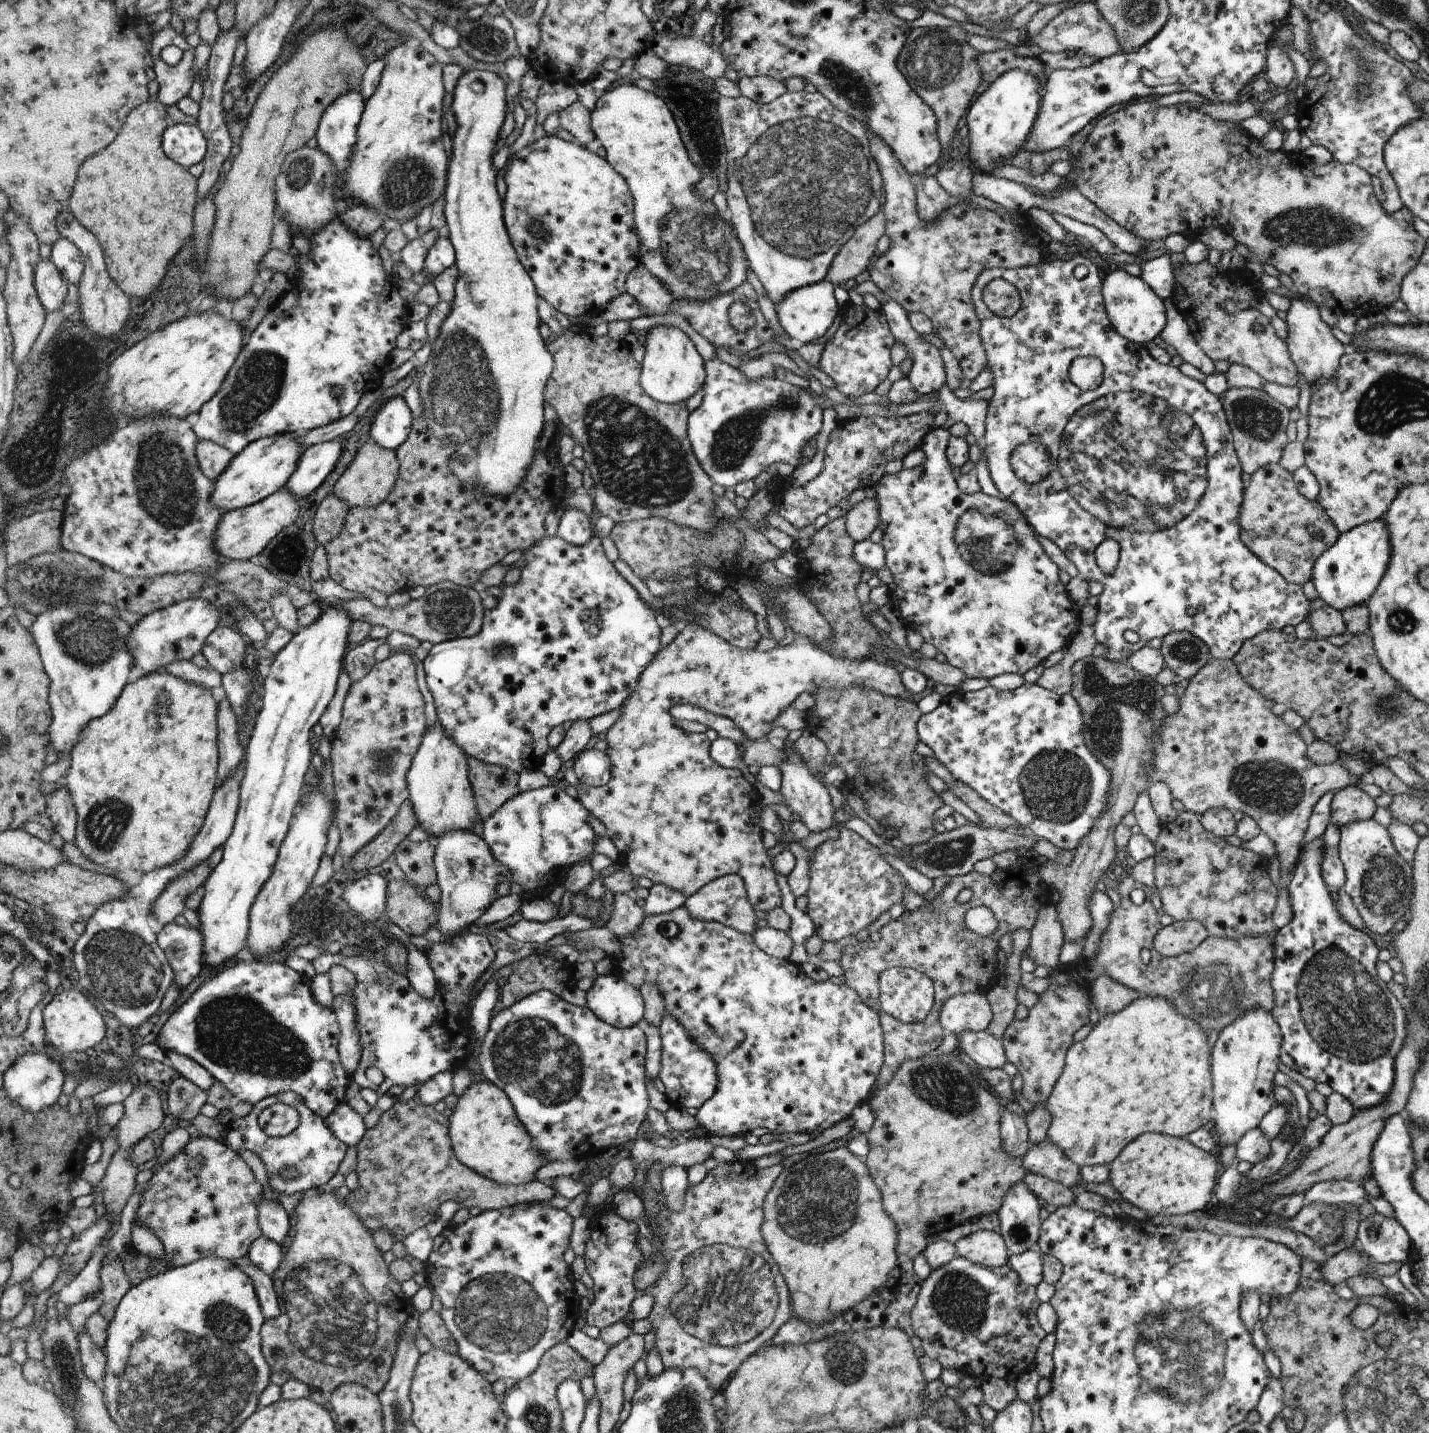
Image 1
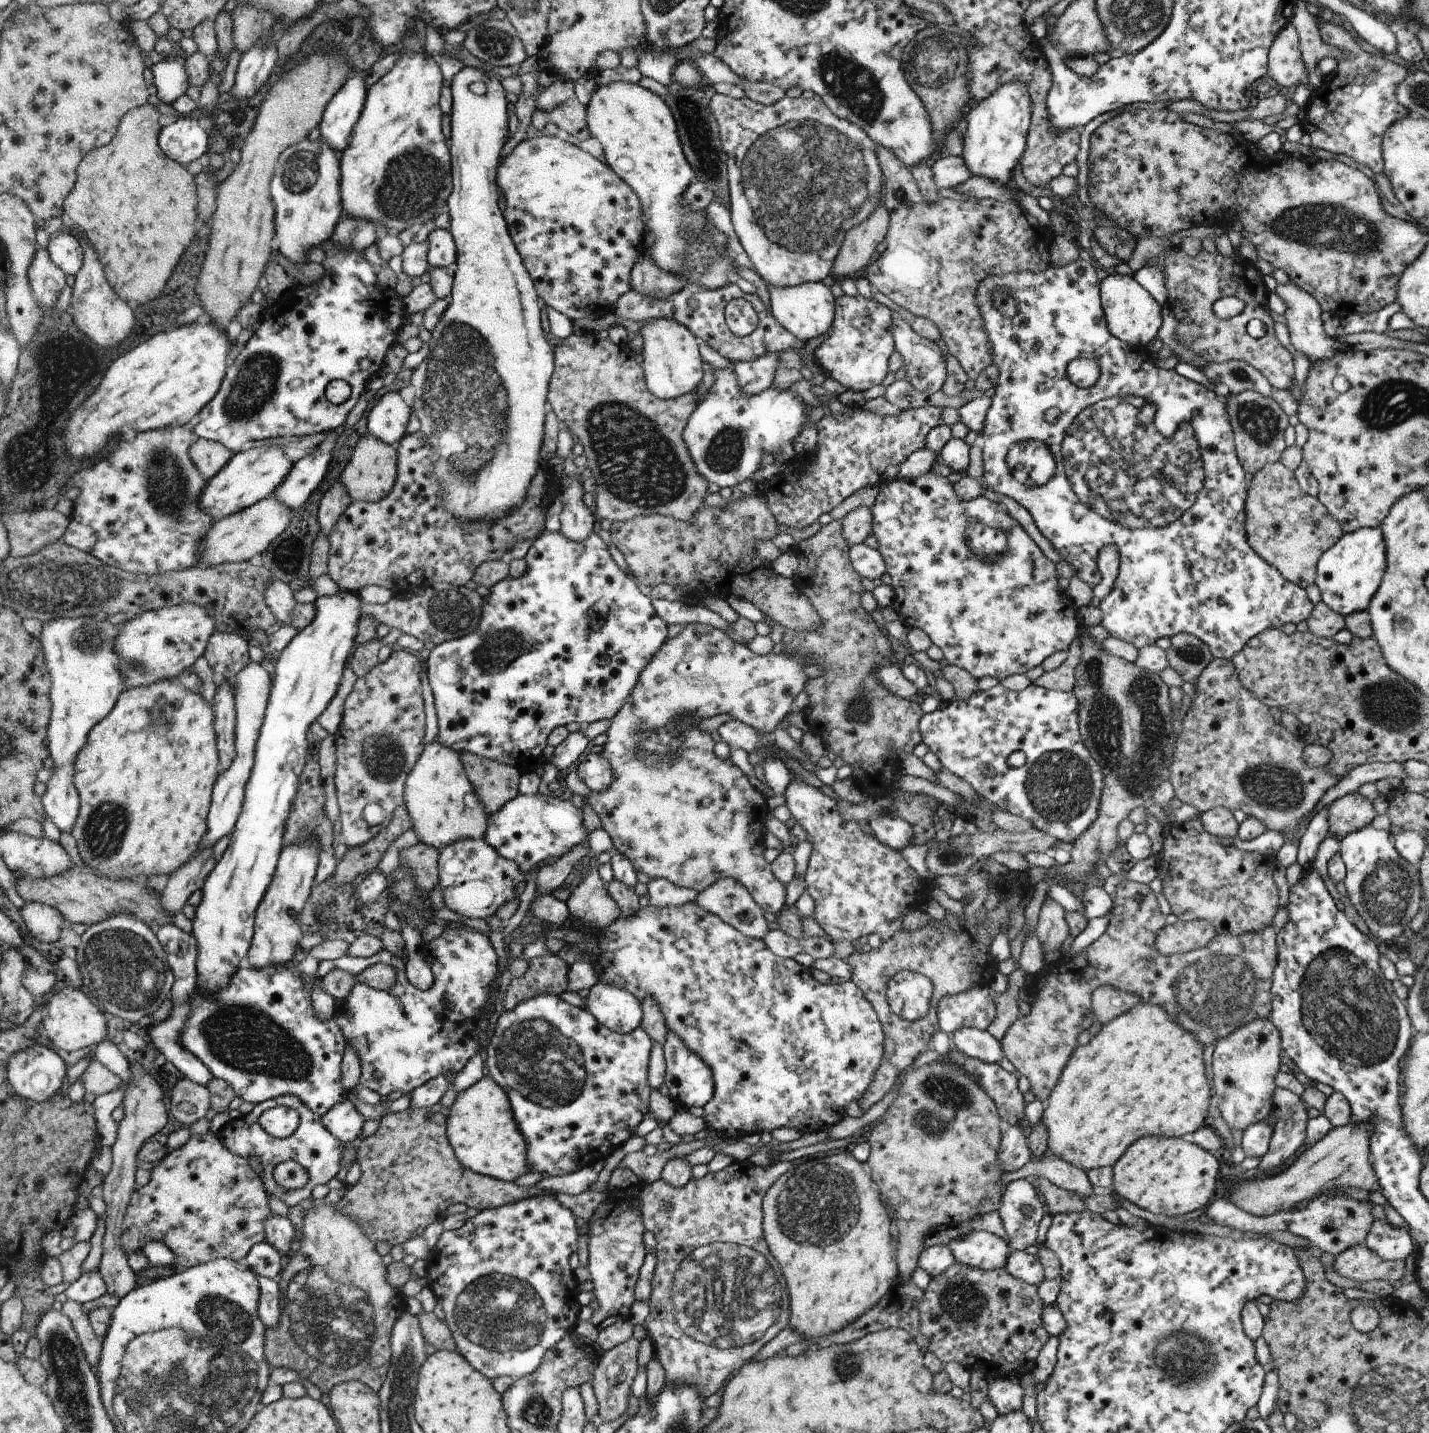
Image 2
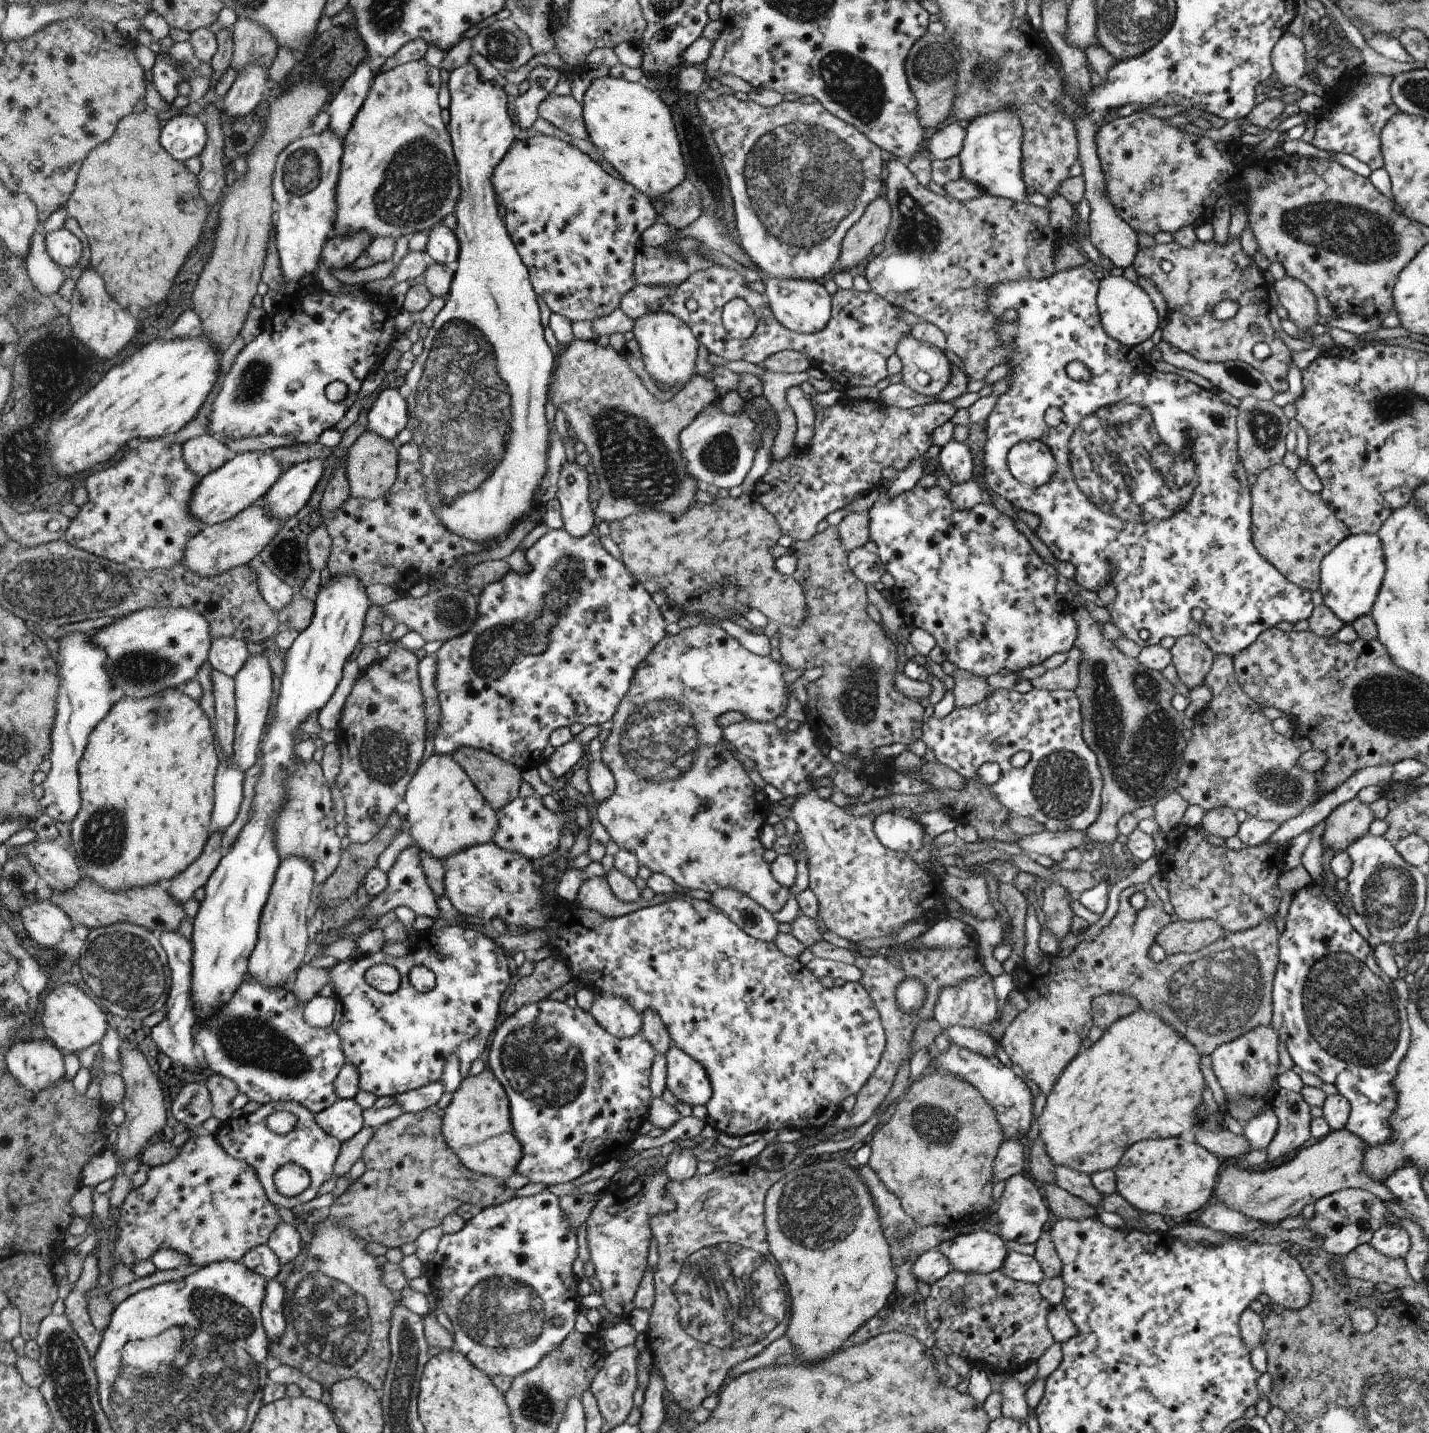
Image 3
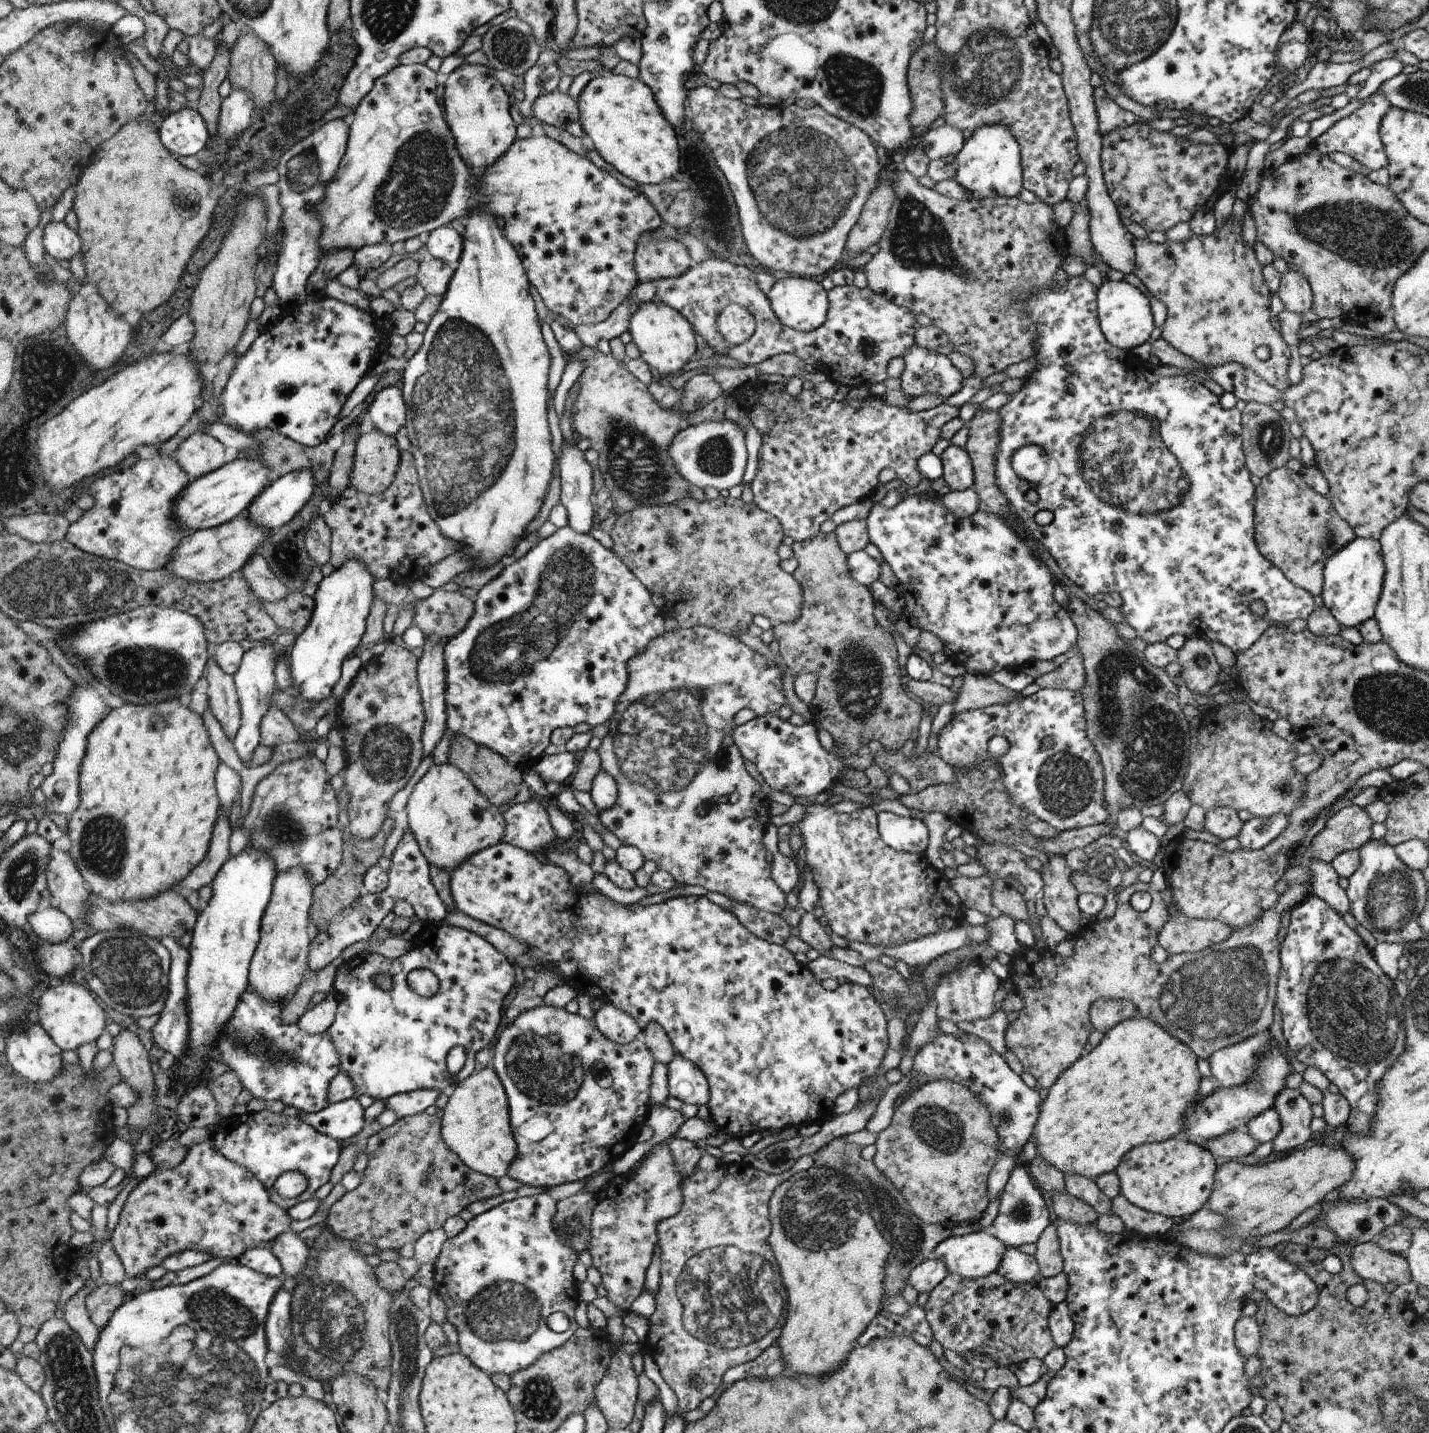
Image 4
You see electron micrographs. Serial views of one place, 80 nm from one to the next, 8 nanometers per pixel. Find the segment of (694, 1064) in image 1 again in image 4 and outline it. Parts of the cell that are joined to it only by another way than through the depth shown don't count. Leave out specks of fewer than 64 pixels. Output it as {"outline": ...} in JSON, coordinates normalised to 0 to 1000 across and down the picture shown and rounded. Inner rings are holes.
{"outline":[[[473,736],[467,743],[468,764],[479,770],[496,770],[496,755],[493,749],[481,738]]]}

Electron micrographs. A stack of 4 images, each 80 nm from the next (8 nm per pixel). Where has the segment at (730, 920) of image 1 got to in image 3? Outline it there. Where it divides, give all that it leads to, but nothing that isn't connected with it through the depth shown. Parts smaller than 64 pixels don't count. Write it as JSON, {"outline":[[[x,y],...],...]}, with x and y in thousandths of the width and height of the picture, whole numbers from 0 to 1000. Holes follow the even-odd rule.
{"outline":[[[503,620],[498,624],[496,629],[505,634],[525,653],[540,658],[546,652],[546,645],[540,637],[524,625],[514,620]]]}

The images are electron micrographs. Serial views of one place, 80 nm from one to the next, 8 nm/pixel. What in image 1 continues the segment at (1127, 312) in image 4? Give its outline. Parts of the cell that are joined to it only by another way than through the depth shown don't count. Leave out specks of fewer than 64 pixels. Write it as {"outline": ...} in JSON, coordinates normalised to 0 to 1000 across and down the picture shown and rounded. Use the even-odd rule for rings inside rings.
{"outline":[[[782,187],[773,194],[770,203],[776,224],[784,234],[798,241],[810,238],[817,224],[816,214],[815,210],[798,193]]]}

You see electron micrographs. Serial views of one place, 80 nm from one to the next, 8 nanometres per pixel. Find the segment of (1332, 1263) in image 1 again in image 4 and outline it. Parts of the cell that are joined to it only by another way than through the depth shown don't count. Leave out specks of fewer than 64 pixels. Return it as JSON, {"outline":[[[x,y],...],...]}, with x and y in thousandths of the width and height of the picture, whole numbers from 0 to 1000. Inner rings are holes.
{"outline":[[[962,865],[949,869],[946,872],[945,882],[952,893],[967,897],[976,895],[980,897],[989,894],[983,876],[967,872]]]}

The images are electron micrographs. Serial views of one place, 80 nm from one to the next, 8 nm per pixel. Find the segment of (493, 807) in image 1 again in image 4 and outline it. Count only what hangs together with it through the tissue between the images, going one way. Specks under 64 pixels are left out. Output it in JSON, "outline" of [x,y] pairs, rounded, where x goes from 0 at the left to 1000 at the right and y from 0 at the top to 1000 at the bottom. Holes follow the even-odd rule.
{"outline":[[[321,513],[316,518],[314,533],[322,537],[345,562],[352,565],[360,560],[362,548],[365,547],[365,540],[360,533],[353,530],[350,525],[347,525],[340,521],[334,520],[326,514]]]}

